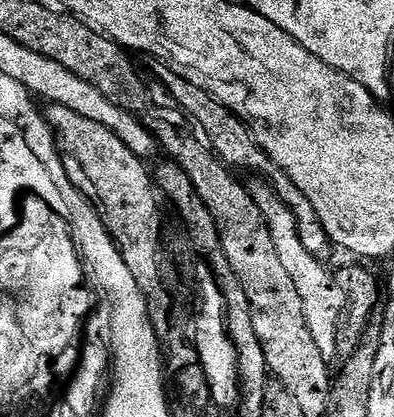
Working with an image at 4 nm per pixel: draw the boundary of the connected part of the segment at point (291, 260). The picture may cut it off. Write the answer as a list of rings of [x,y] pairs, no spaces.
[[[268,182],[248,185],[255,206],[259,206],[259,214],[267,222],[267,230],[271,230],[271,239],[275,242],[275,250],[281,263],[287,269],[291,282],[295,282],[295,290],[299,290],[299,299],[303,301],[303,316],[307,318],[307,328],[311,330],[311,338],[315,338],[315,346],[319,346],[319,354],[333,362],[338,359],[337,332],[347,312],[347,301],[343,294],[343,286],[339,286],[336,275],[328,272],[326,261],[315,258],[311,250],[303,246],[303,238],[299,238],[299,226],[295,222],[295,214],[279,198],[279,194]]]

